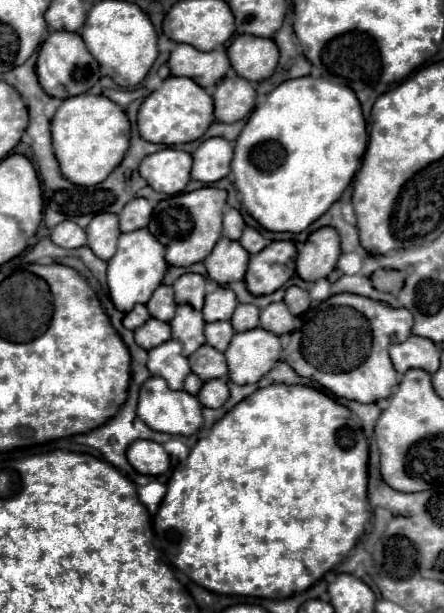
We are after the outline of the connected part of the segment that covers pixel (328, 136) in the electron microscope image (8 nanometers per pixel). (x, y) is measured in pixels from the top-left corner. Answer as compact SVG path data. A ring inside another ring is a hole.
M312 76L299 77L297 79L289 79L285 83L281 83L275 91L271 91L265 101L261 105L257 105L253 109L253 113L249 115L241 135L237 137L235 141L235 155L233 155L233 161L231 161L231 178L233 178L233 184L235 186L237 194L241 195L241 205L249 211L249 215L253 219L257 219L265 229L269 231L277 231L277 233L283 233L283 231L291 231L291 233L301 233L305 231L313 221L317 221L339 197L341 193L347 189L347 185L351 183L353 175L356 175L361 165L361 159L363 159L363 153L367 149L367 125L365 125L365 119L363 119L363 113L361 113L361 105L359 105L359 99L355 97L353 89L341 85L337 81L331 81L329 78L315 78Z

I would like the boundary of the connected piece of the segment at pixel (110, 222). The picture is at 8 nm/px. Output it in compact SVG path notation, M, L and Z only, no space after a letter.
M101 213L87 225L87 245L103 261L115 255L119 235L119 217L113 213Z

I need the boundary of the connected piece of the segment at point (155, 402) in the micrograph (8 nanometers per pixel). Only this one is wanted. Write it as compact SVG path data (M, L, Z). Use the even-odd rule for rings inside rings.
M149 377L139 391L139 403L137 403L137 415L141 421L145 421L153 431L169 433L169 435L193 435L203 425L201 415L201 403L195 395L189 395L187 391L173 391L167 387L165 379L161 377Z

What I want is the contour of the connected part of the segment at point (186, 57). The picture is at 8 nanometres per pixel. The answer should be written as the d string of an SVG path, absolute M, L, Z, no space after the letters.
M179 43L171 51L167 65L173 75L189 77L205 89L211 89L213 85L217 85L225 77L227 69L231 67L227 51L223 47L203 53L203 51L197 51L195 47L183 45L183 43Z

